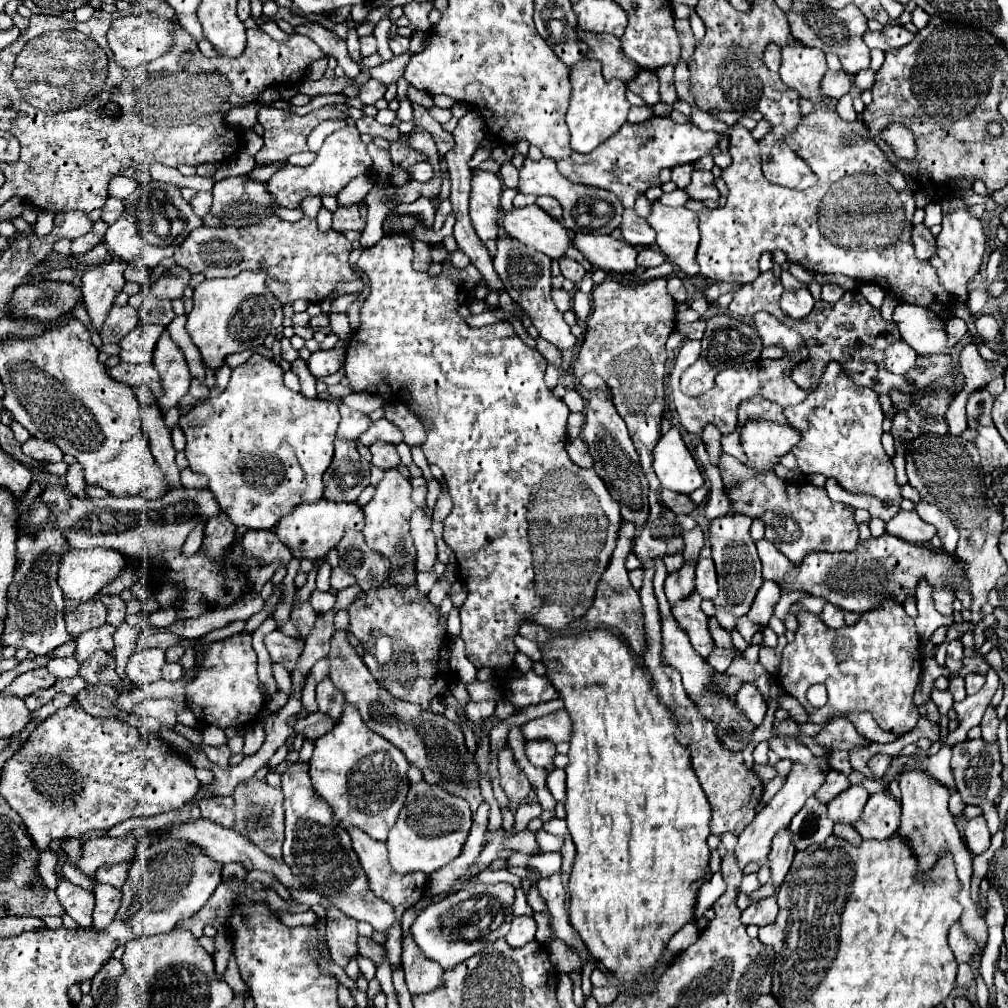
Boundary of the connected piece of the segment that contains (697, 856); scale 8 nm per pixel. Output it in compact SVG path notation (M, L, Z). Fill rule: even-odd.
M592 629L580 635L564 635L564 637L552 637L544 645L540 645L542 651L542 663L546 667L546 679L556 687L560 693L560 699L564 701L564 709L568 711L572 719L572 747L568 751L568 765L566 765L566 823L568 833L572 835L572 841L576 845L576 861L570 873L570 923L578 931L580 939L588 947L594 959L598 959L608 971L612 971L618 979L632 983L644 977L654 965L658 963L662 949L666 949L666 941L680 931L686 923L690 923L690 915L694 911L694 891L698 891L698 883L706 877L710 877L708 871L708 859L710 849L706 845L706 837L710 835L710 805L708 799L700 787L700 781L692 769L690 763L690 751L680 745L678 741L678 727L676 719L670 713L670 709L660 703L650 679L646 677L644 669L634 661L630 655L630 649L626 643L610 633L608 629Z

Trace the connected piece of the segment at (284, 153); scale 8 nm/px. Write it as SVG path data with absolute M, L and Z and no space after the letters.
M274 107L260 109L258 123L264 127L266 161L258 161L258 165L286 161L294 153L308 151L308 133L324 119L346 119L346 115L334 107L322 107L306 117L294 115L290 111L278 111Z

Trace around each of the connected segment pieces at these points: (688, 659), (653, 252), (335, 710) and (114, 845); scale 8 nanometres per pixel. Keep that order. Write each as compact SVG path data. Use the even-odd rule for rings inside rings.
M658 559L658 561L656 561L656 575L654 575L654 591L656 591L656 599L658 599L660 617L662 617L662 645L664 645L662 657L666 659L666 663L670 663L670 667L674 667L674 669L682 675L684 689L686 689L686 693L690 695L690 699L698 701L706 691L714 691L714 693L720 693L720 695L724 695L724 697L728 697L728 699L734 699L744 681L742 681L740 677L714 671L712 665L710 665L706 659L702 659L702 657L694 651L694 647L692 647L692 643L690 643L686 631L682 631L682 629L678 627L678 623L674 621L674 617L672 617L672 613L670 613L670 603L666 601L666 595L664 595L664 579L666 579L666 567L664 567L664 561Z
M642 247L638 251L638 265L642 265L642 267L658 267L664 261L666 261L666 257L656 247Z
M326 679L316 687L316 703L318 713L324 713L330 719L340 719L344 695L330 683L330 679Z
M134 835L128 837L98 837L84 843L82 859L78 869L86 875L94 877L94 871L106 863L122 863L134 857L134 847L138 839Z

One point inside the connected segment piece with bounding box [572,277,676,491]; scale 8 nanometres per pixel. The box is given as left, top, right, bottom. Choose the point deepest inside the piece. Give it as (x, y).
(634, 370)

